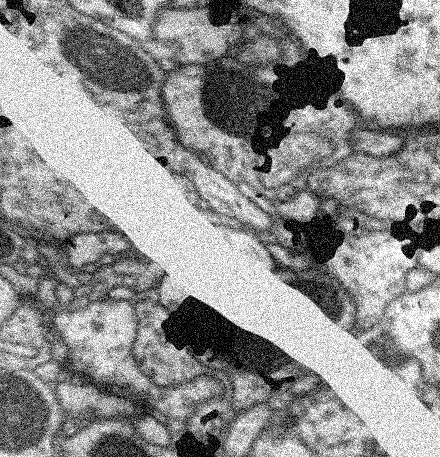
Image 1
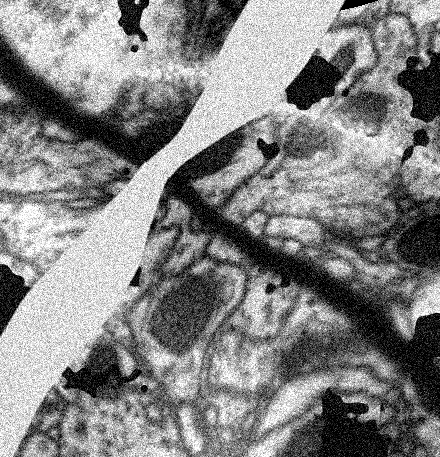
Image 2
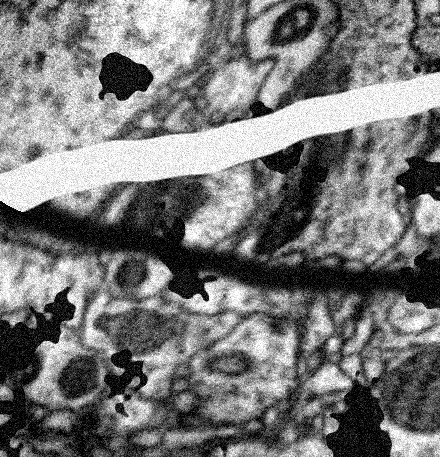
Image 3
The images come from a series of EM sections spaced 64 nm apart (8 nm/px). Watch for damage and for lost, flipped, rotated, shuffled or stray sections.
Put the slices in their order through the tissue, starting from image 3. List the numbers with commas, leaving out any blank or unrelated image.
3, 2, 1

